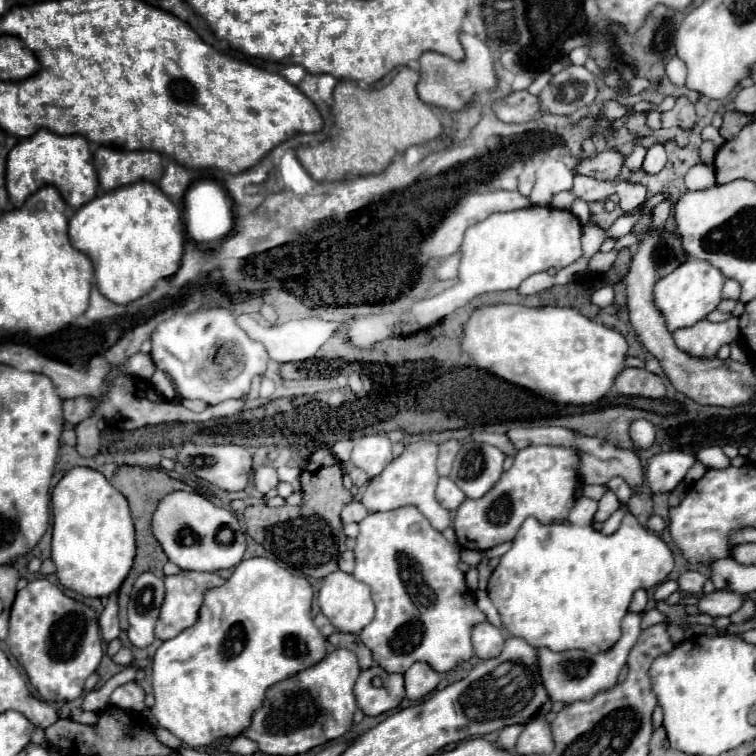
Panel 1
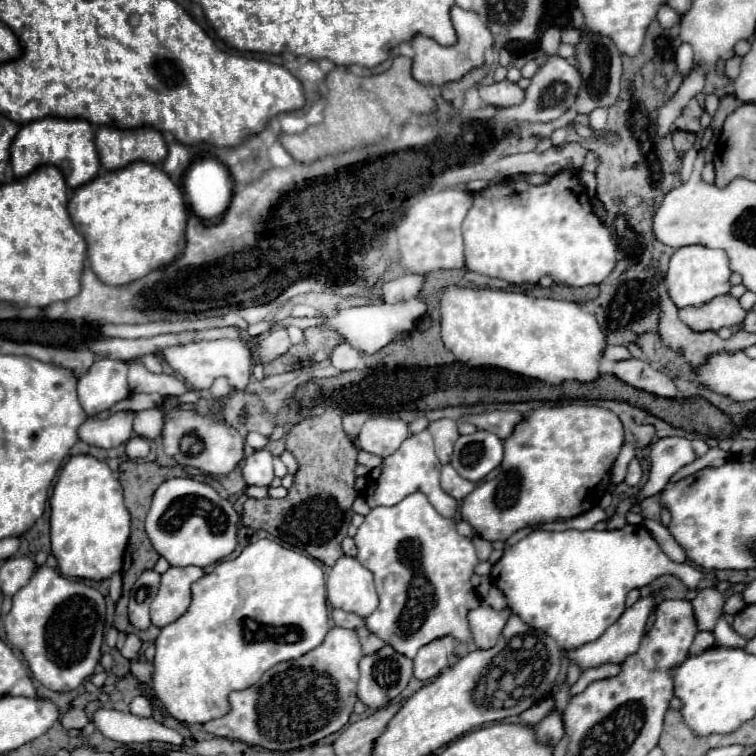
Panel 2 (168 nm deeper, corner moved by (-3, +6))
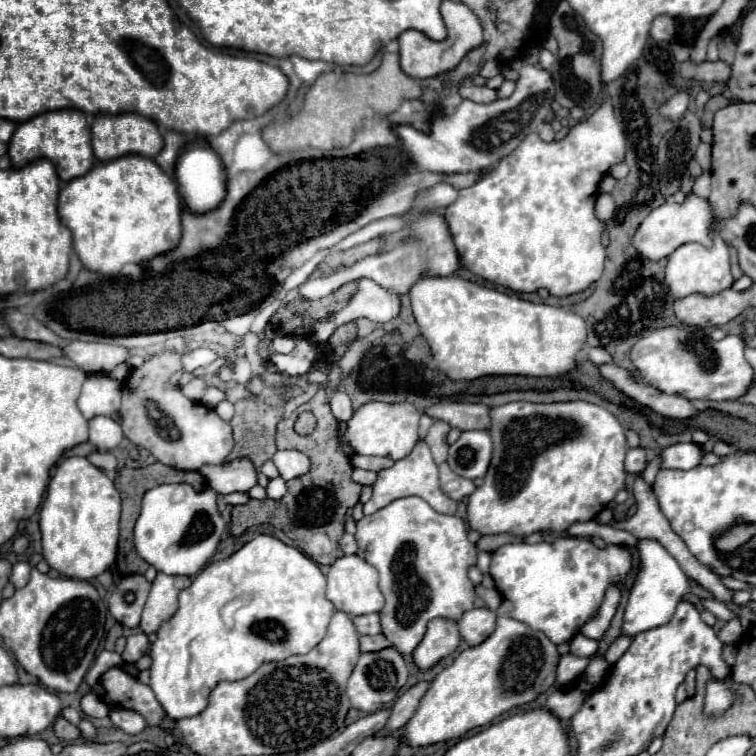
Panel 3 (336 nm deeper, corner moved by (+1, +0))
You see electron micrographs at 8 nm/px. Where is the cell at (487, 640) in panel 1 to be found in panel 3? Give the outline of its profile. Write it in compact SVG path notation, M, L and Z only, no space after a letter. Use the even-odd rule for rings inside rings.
M474 608L468 610L460 622L460 636L470 644L470 646L478 646L482 644L496 628L496 614L488 608Z

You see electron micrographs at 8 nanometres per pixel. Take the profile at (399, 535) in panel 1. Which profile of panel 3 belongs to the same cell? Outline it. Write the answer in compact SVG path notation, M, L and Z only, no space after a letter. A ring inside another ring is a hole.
M408 496L394 500L390 506L374 512L372 516L364 516L356 524L356 542L358 556L372 564L380 574L380 592L386 598L384 608L380 610L382 634L392 642L392 646L400 654L412 654L414 648L426 634L428 622L434 618L460 620L466 610L474 608L474 586L468 580L468 568L476 564L476 546L466 538L468 526L458 516L438 514L418 496Z

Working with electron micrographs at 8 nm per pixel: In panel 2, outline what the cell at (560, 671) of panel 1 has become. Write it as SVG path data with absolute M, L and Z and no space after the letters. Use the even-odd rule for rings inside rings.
M648 594L648 596L642 596L638 598L630 608L626 608L622 612L622 616L594 642L590 644L584 644L576 650L568 650L568 660L570 662L578 662L582 666L582 670L586 668L594 668L594 666L600 666L600 664L606 664L606 662L616 662L620 664L626 656L634 654L640 646L640 640L644 636L644 628L646 628L646 622L648 622L648 616L652 614L652 610L656 608L656 594Z

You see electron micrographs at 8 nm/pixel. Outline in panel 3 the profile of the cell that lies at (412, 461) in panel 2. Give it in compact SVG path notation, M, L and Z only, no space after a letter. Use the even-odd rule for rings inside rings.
M424 440L416 442L414 450L406 458L398 460L392 468L380 470L372 488L374 488L374 492L372 492L372 498L364 504L364 514L374 514L376 510L388 506L390 502L398 500L398 498L406 498L406 496L424 498L440 514L456 514L456 502L446 498L446 494L442 494L442 490L438 486L438 466L432 460L430 448L428 448L428 444Z

